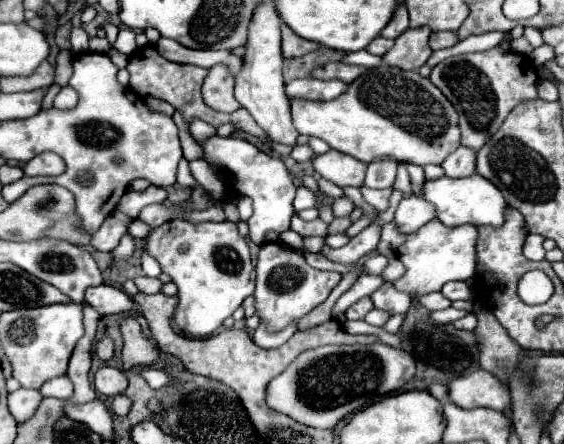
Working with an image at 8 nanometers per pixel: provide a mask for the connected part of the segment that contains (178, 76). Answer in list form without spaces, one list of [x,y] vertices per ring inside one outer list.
[[[147,45],[144,46],[144,48],[138,48],[136,52],[132,52],[126,70],[130,72],[130,88],[132,88],[132,90],[136,90],[136,92],[142,94],[142,96],[154,96],[154,98],[160,98],[160,100],[164,100],[164,102],[170,102],[176,110],[180,110],[180,112],[184,114],[184,120],[186,120],[186,122],[190,122],[192,118],[206,120],[206,122],[212,124],[212,126],[218,126],[218,124],[224,124],[224,122],[234,122],[234,124],[236,124],[238,128],[242,128],[244,132],[256,136],[258,140],[268,142],[270,148],[272,148],[278,156],[286,158],[286,156],[292,152],[290,146],[282,146],[282,144],[270,140],[270,138],[262,132],[262,128],[254,122],[254,118],[252,118],[244,108],[240,108],[240,110],[236,110],[236,112],[232,112],[232,114],[226,114],[226,112],[218,112],[218,110],[212,110],[210,106],[206,106],[204,100],[202,100],[202,94],[200,94],[202,82],[204,82],[204,78],[206,78],[206,74],[208,74],[206,68],[190,66],[190,64],[168,62],[168,60],[164,60],[164,57],[158,53],[153,45]]]

